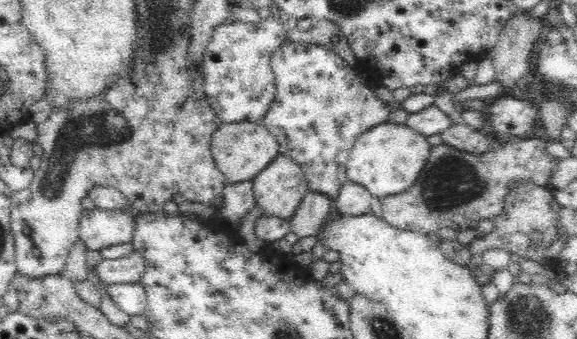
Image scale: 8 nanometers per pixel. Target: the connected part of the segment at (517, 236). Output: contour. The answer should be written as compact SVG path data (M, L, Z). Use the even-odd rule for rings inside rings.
M518 182L515 187L506 195L503 211L493 218L494 229L483 237L476 238L472 243L467 244L471 257L468 267L474 268L478 266L484 272L484 274L476 274L478 276L478 282L488 284L491 282L492 276L495 272L494 269L483 262L483 254L490 248L497 248L498 250L505 250L509 253L514 253L521 258L527 258L533 260L538 264L544 266L559 266L558 258L552 259L546 255L546 248L548 244L559 238L560 227L555 221L555 212L550 210L549 202L554 199L553 192L547 187L540 187L534 185L532 182ZM532 232L541 232L541 240L538 243L534 243L530 240L530 234Z

